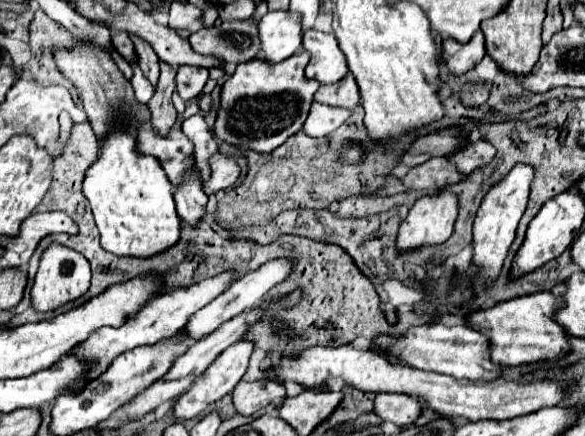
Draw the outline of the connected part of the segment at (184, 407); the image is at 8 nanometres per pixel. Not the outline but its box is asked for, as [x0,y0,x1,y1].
[173,338,255,420]

